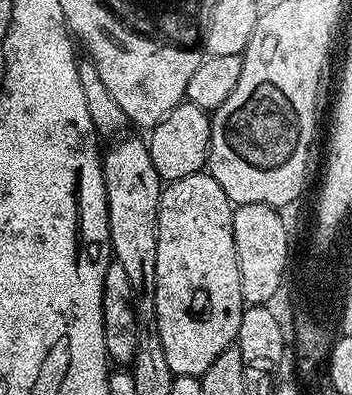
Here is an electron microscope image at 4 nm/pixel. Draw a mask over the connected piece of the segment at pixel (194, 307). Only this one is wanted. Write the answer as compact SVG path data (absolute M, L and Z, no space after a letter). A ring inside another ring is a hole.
M207 171L187 175L178 181L170 181L161 191L157 212L157 250L155 251L155 311L157 312L159 339L163 339L163 352L167 355L167 367L171 367L173 374L178 377L183 375L200 377L207 371L207 367L211 367L211 363L215 363L215 359L219 359L219 355L223 355L226 347L237 340L239 323L243 319L243 311L247 306L239 287L241 276L239 275L239 259L235 255L234 208L233 202L227 199L227 195L223 195L223 187L219 187L219 183L215 183L215 179Z

